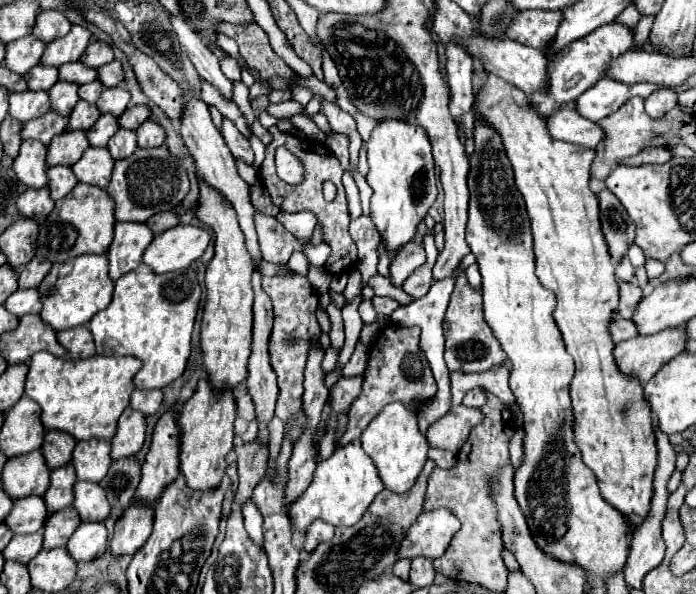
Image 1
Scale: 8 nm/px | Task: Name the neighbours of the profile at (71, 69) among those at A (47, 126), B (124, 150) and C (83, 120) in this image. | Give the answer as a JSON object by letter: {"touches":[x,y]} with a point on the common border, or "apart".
{"A":"apart","B":"apart","C":"apart"}

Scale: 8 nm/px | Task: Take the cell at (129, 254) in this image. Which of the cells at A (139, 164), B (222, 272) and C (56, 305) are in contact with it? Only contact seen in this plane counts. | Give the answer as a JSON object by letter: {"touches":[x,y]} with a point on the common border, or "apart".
{"A":{"touches":[131,221]},"B":"apart","C":{"touches":[108,268]}}

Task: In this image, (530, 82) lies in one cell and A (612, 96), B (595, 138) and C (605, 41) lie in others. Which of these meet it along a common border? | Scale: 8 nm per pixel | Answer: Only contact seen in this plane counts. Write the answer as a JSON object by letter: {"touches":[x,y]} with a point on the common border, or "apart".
{"A":"apart","B":"apart","C":{"touches":[548,79]}}

